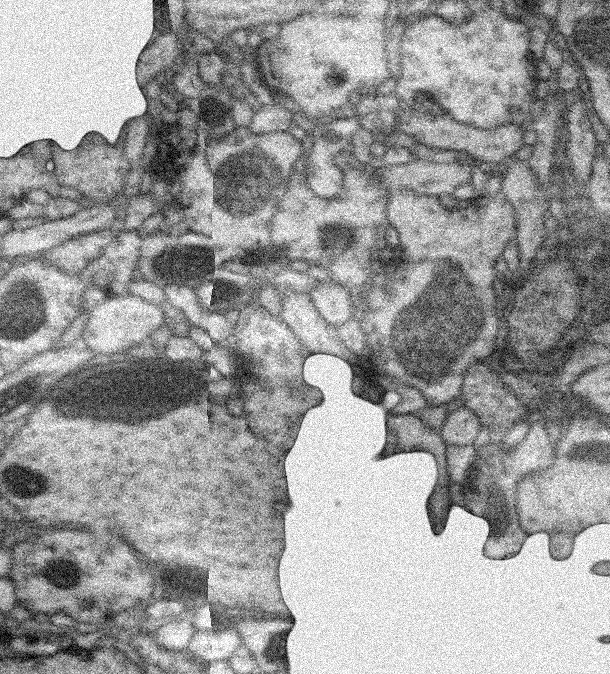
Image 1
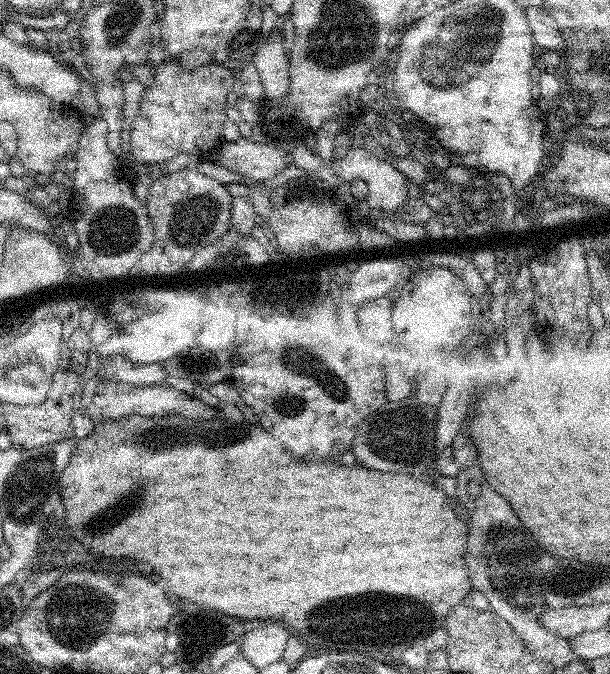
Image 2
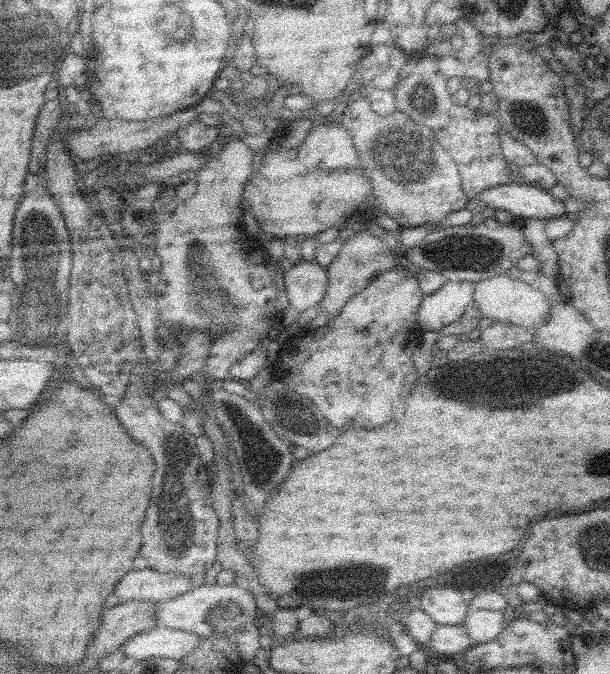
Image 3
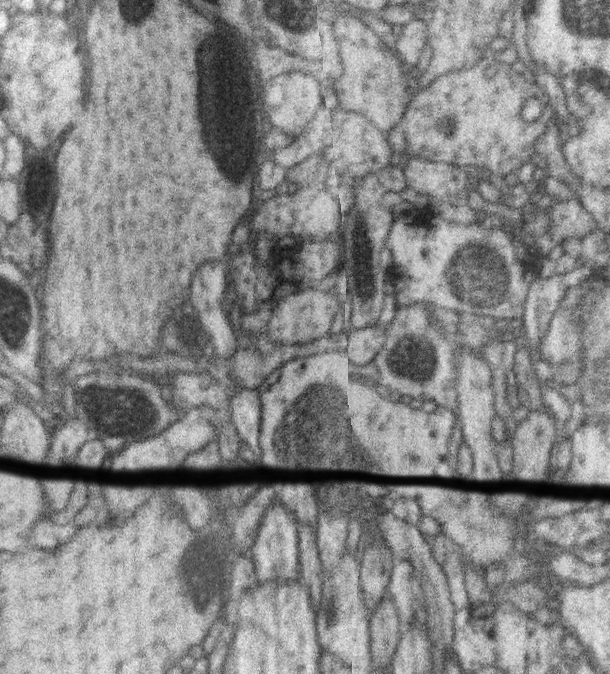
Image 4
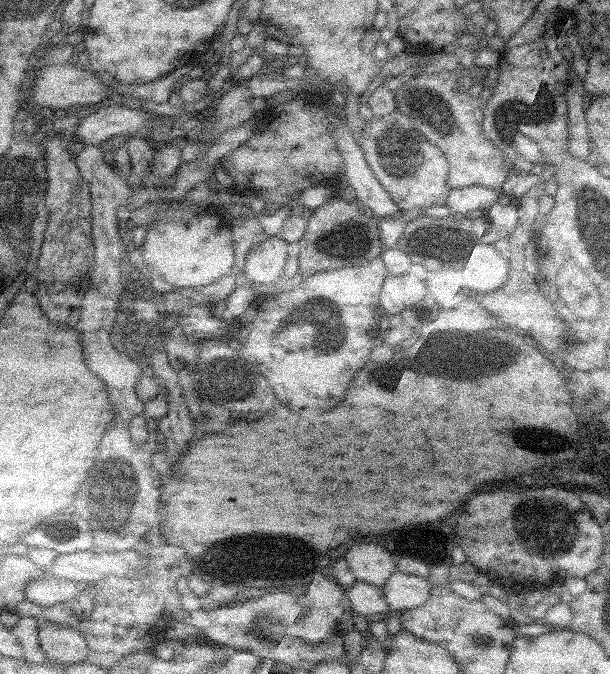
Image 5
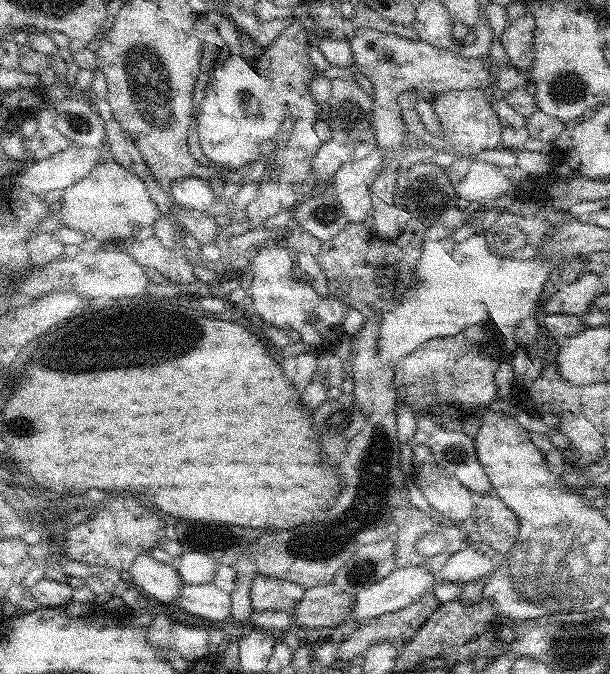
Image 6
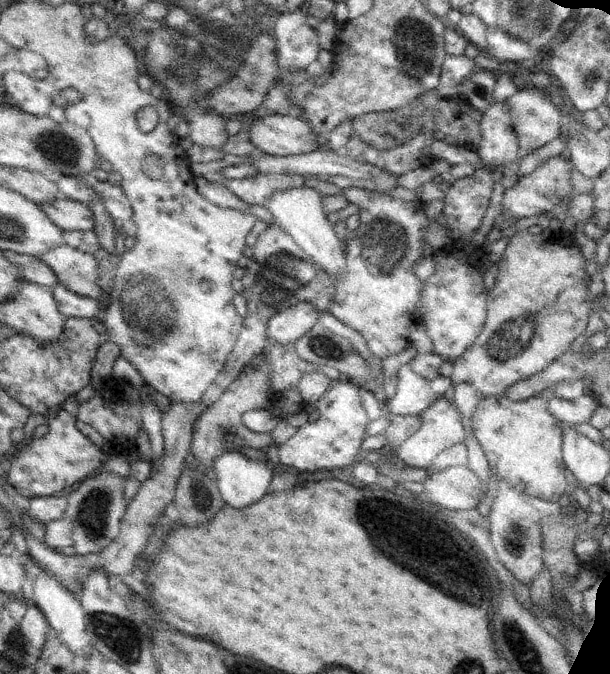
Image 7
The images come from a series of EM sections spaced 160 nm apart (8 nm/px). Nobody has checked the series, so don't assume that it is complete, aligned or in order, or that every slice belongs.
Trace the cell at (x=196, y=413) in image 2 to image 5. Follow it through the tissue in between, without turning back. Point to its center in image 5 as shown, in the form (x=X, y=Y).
(x=468, y=317)

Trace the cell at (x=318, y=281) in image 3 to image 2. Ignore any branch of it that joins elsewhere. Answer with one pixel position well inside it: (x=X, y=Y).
(x=373, y=319)

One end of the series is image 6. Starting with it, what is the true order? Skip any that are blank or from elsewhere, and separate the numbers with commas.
6, 7, 4, 1, 3, 5, 2

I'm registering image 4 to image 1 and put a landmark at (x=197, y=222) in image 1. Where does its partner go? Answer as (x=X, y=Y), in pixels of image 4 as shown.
(x=402, y=222)

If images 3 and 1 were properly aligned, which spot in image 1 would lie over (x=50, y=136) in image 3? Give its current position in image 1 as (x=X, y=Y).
(x=587, y=140)

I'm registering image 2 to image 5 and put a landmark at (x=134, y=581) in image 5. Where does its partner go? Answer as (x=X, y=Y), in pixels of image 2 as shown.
(x=482, y=640)

